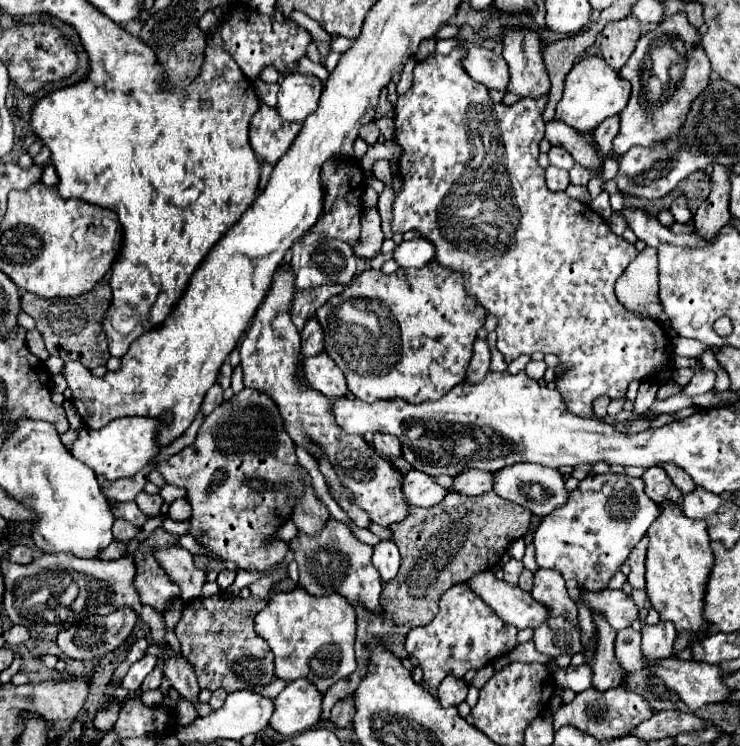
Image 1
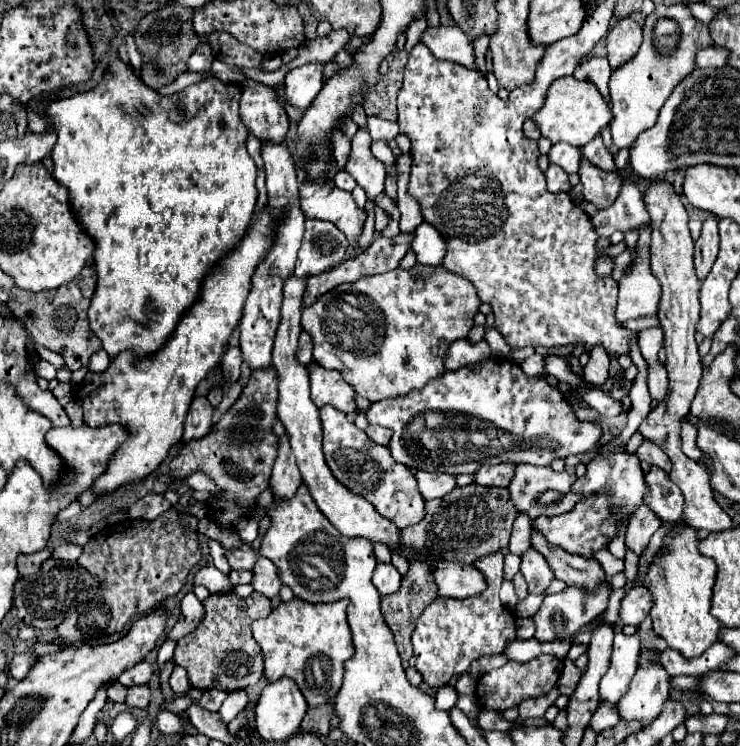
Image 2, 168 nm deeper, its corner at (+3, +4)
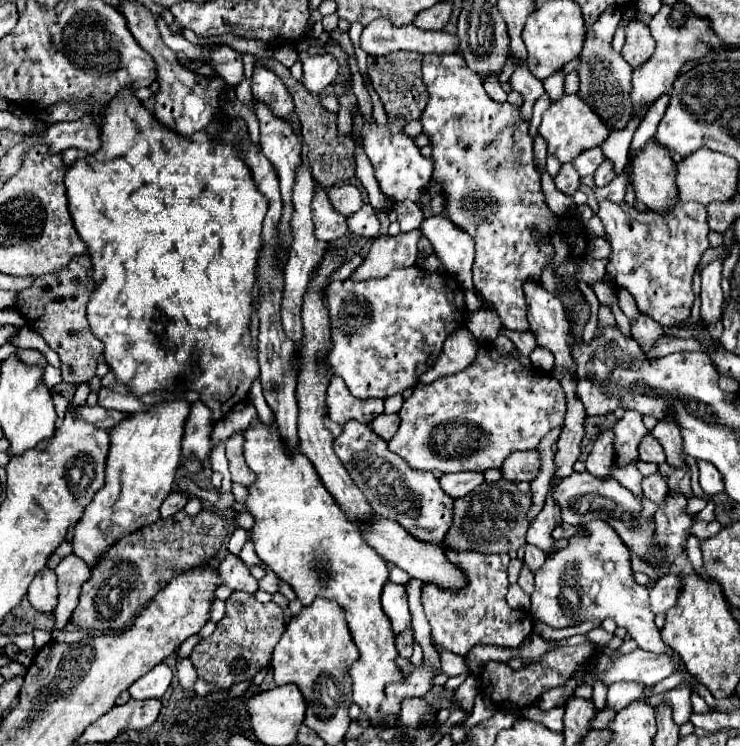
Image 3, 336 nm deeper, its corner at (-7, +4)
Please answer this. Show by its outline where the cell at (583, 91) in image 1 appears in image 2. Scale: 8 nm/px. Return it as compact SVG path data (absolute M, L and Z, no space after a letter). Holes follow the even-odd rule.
M568 76L568 78L556 80L552 84L552 88L548 90L544 108L540 108L540 112L536 112L536 116L532 116L532 122L536 124L540 134L544 138L548 138L552 144L568 142L576 148L582 148L594 136L598 136L604 126L608 126L612 122L612 110L594 84Z

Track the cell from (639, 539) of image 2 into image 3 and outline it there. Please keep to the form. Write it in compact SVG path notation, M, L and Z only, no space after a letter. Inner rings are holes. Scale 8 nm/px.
M656 472L642 480L642 490L644 490L644 496L658 506L658 504L662 504L662 500L666 500L668 486L666 486L666 480Z

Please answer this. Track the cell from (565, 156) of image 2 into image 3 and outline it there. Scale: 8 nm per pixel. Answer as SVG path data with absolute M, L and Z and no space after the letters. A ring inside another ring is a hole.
M590 148L590 150L582 152L582 156L574 158L574 160L572 160L572 164L574 164L574 168L578 170L578 174L584 178L584 176L594 174L602 160L604 160L602 150L600 150L600 148Z

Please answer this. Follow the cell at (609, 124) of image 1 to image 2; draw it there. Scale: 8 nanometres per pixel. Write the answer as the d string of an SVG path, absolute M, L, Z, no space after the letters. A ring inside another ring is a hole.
M596 136L596 140L592 140L592 144L586 144L582 148L582 154L596 168L600 168L604 172L612 172L614 170L614 156L606 150L606 146L604 146L600 136Z

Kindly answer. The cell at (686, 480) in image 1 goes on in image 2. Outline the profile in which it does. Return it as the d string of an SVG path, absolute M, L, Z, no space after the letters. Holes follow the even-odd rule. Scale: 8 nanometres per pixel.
M642 442L636 450L636 456L642 460L642 462L648 462L650 466L658 466L658 468L664 468L666 472L670 472L670 460L668 456L664 456L664 452L652 444L652 442Z

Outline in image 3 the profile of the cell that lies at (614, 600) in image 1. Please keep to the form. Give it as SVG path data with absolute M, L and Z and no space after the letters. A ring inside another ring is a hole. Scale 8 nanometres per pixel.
M666 574L662 576L652 588L650 588L650 610L654 614L666 612L676 604L680 580L678 574Z

